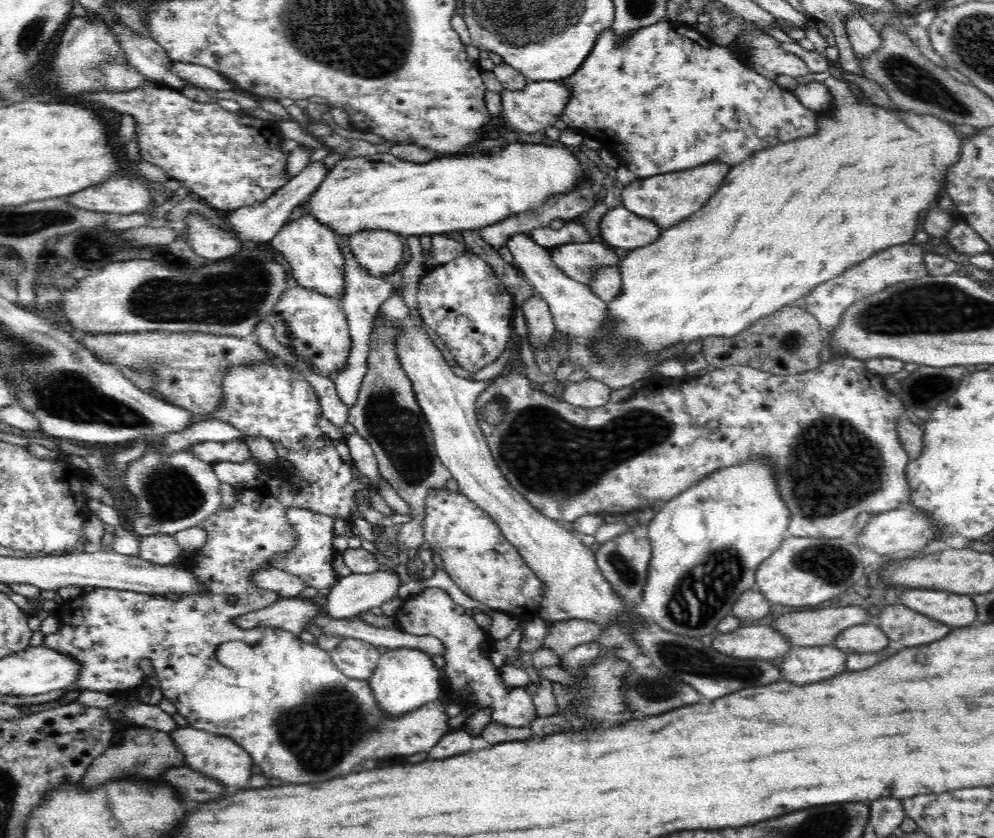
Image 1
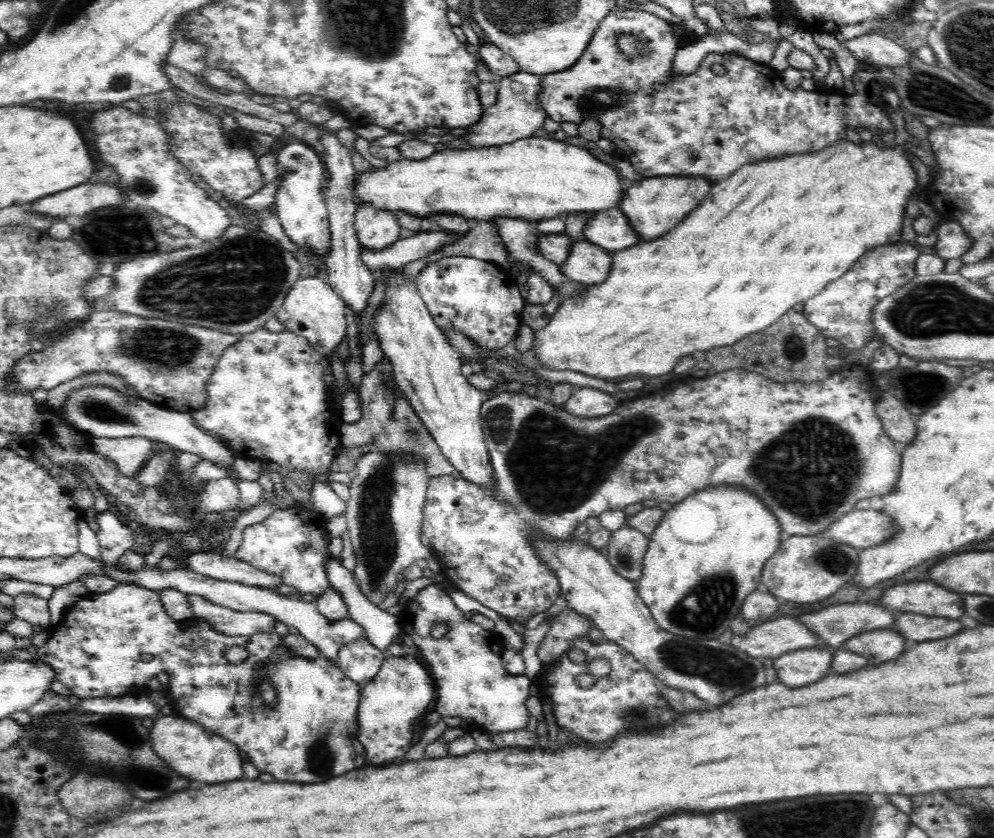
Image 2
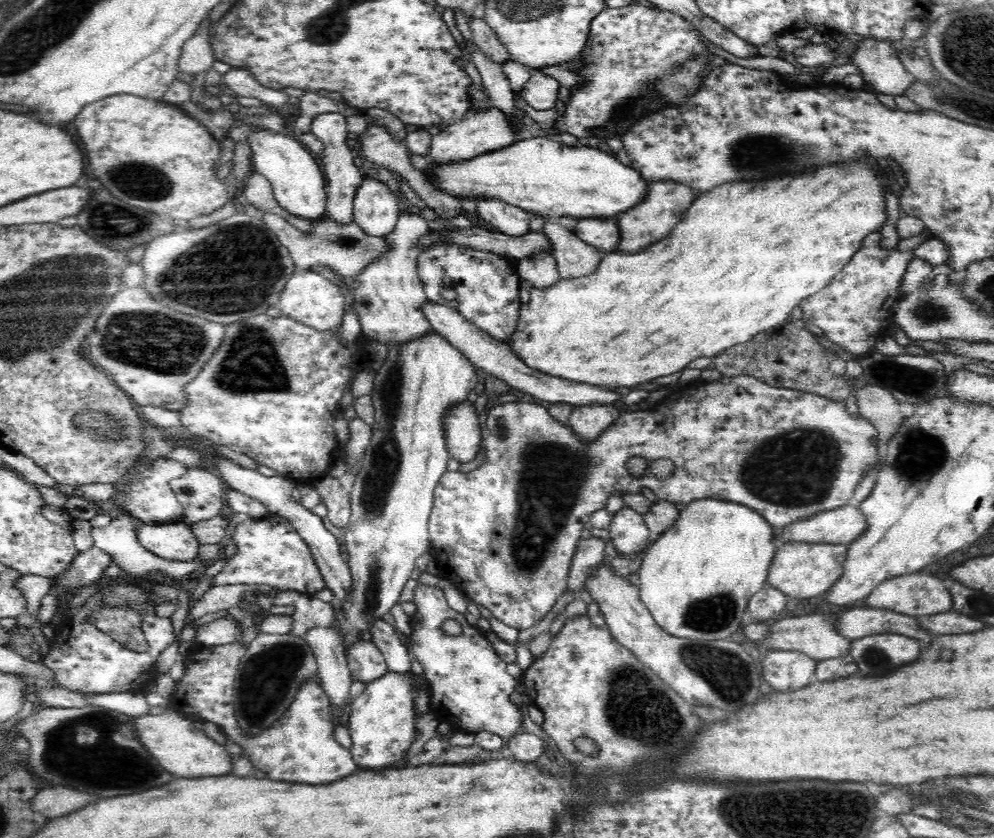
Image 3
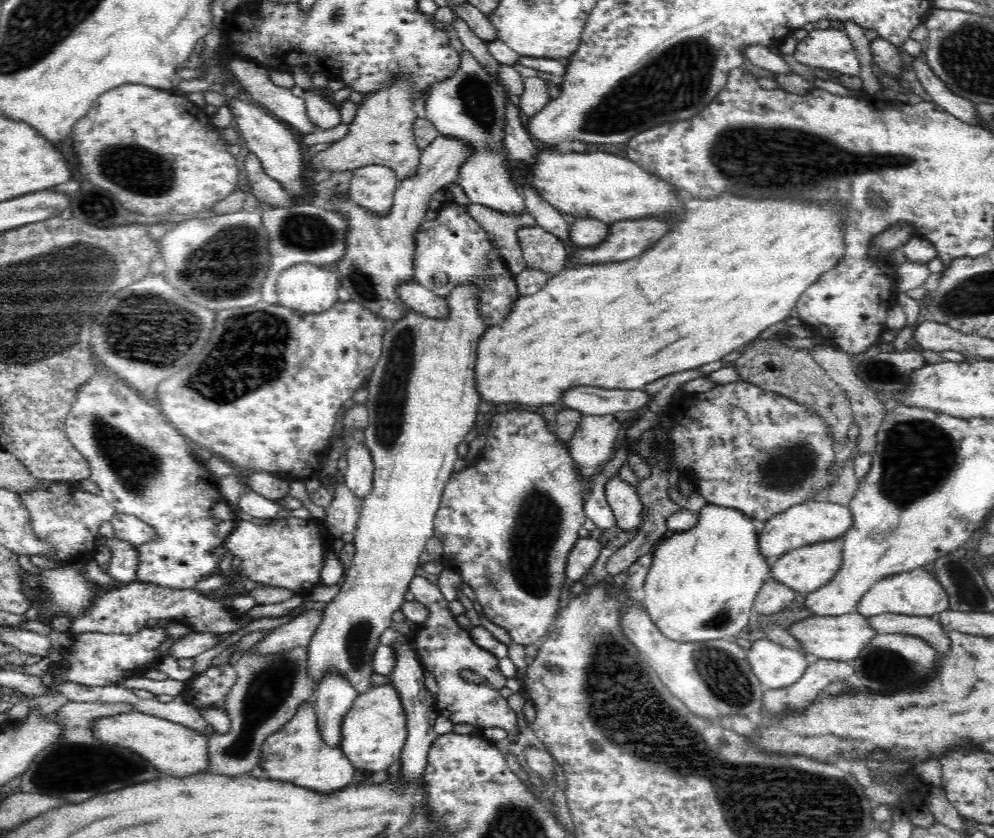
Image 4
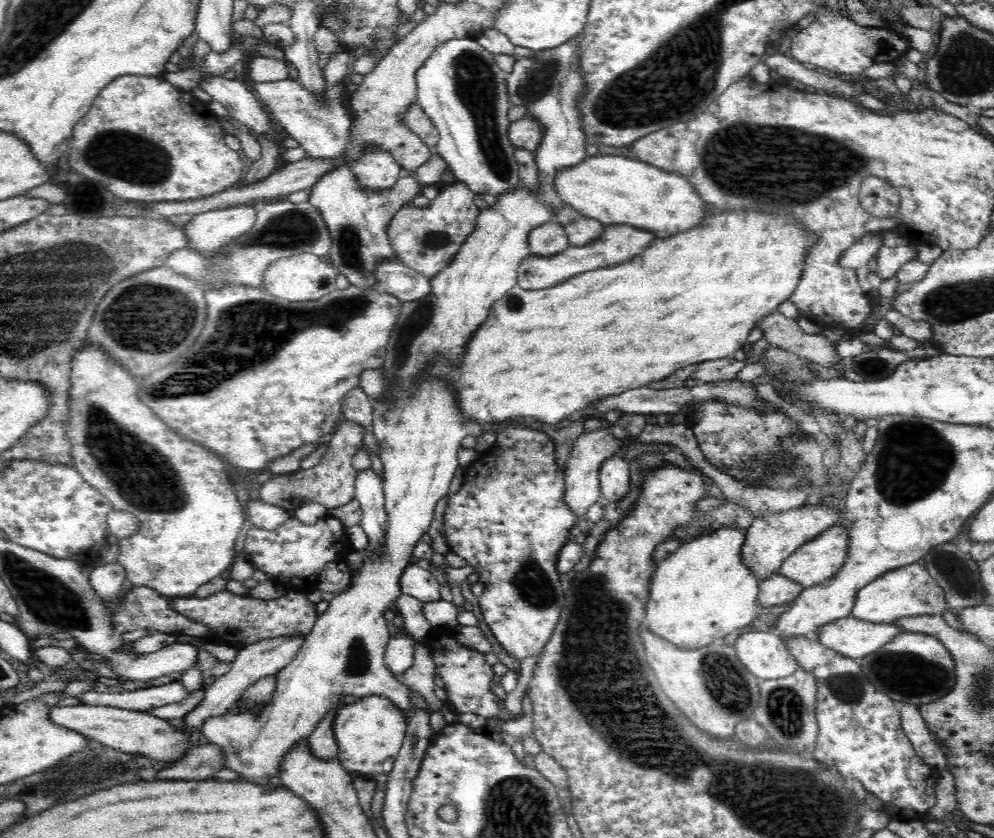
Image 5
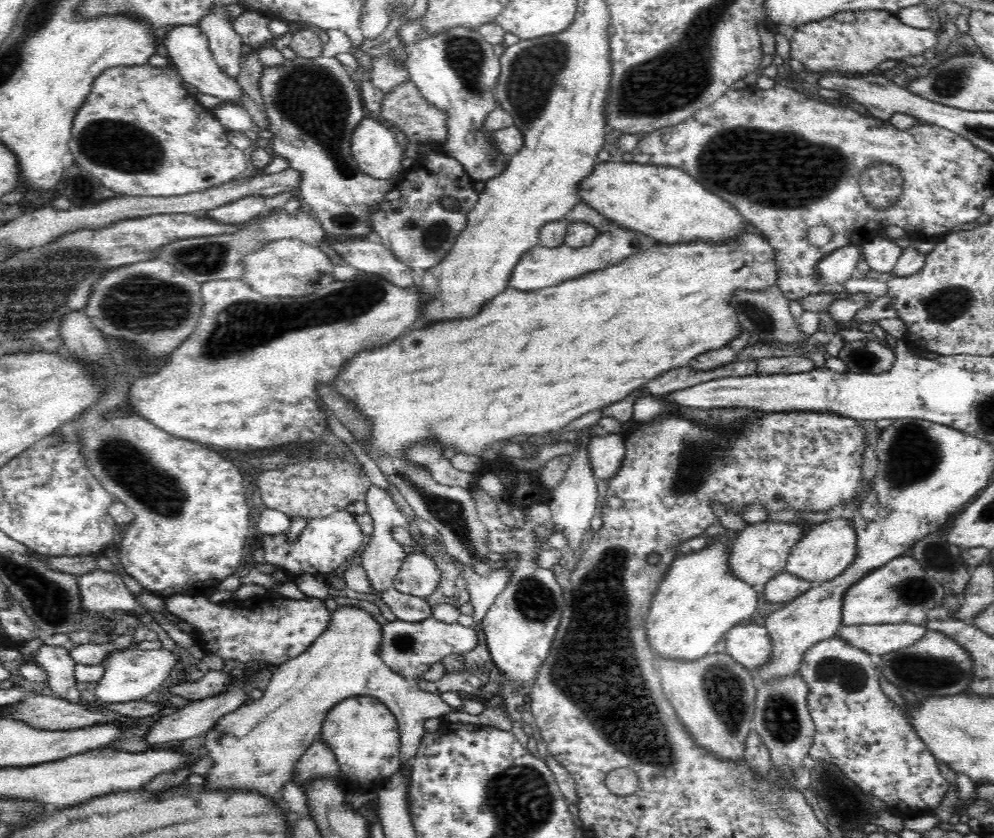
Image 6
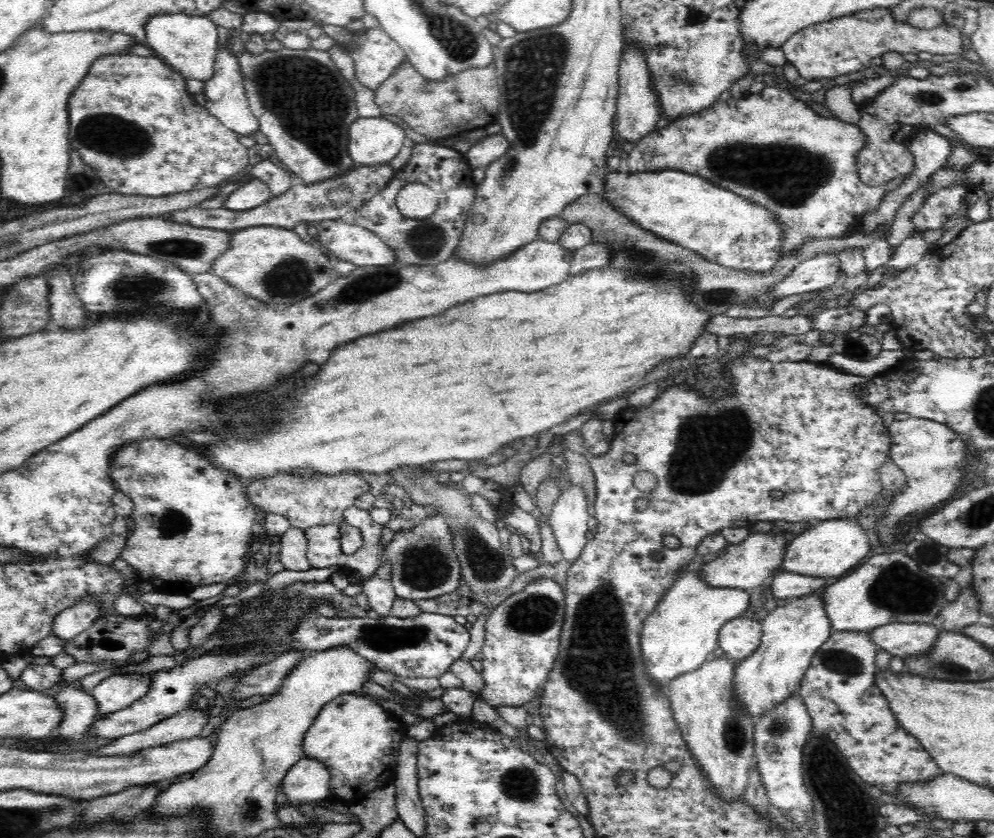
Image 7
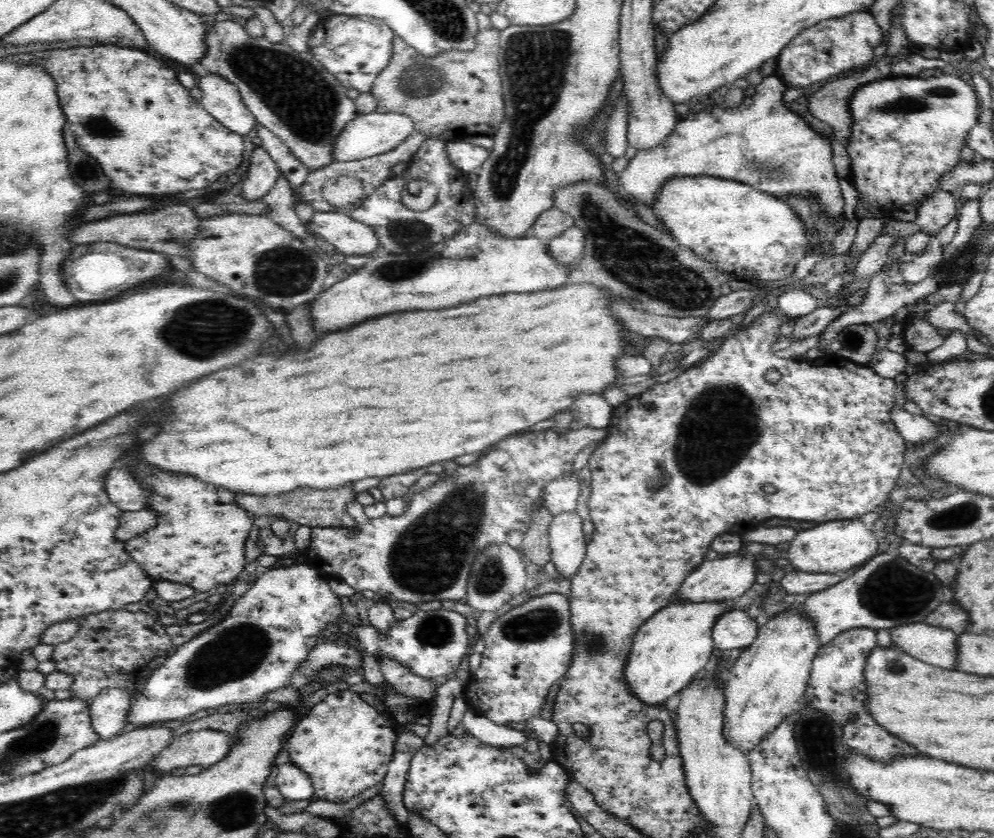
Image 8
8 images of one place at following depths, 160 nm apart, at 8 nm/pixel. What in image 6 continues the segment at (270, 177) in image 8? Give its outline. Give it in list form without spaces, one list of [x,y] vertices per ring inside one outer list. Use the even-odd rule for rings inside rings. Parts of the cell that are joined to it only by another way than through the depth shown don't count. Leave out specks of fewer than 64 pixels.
[[[252,195],[210,209],[206,217],[227,225],[237,225],[248,223],[261,213],[266,212],[268,212],[266,208],[266,197]]]

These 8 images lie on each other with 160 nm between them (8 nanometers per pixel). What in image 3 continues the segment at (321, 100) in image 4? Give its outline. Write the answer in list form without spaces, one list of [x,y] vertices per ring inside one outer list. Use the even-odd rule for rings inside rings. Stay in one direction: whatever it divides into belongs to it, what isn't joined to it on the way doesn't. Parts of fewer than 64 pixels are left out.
[[[327,112],[324,114],[318,114],[312,119],[310,123],[314,136],[322,142],[324,145],[324,156],[321,160],[323,172],[325,173],[325,180],[327,183],[327,207],[325,210],[325,216],[332,221],[338,221],[338,223],[352,222],[353,220],[353,200],[356,196],[356,190],[365,175],[360,173],[360,169],[354,165],[355,153],[347,144],[346,134],[348,128],[346,127],[346,117],[343,114],[336,112]]]

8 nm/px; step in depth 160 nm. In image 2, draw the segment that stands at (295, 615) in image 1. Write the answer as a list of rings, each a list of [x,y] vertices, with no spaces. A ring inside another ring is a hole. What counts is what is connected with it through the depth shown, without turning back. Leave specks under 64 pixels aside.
[[[188,595],[194,614],[210,623],[210,629],[230,636],[250,636],[272,632],[278,618],[258,611],[237,611],[197,595]]]

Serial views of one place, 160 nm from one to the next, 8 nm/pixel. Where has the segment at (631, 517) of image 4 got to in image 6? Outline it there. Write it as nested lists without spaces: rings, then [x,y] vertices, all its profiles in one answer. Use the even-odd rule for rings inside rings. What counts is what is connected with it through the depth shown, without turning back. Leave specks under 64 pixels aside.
[[[590,434],[585,447],[589,451],[589,463],[596,478],[607,482],[617,475],[625,459],[624,434]]]

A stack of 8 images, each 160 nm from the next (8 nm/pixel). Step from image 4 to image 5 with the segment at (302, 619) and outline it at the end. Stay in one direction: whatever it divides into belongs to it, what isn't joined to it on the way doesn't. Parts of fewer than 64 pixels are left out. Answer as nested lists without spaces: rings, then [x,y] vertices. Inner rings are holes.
[[[280,636],[278,638],[266,638],[260,640],[256,644],[244,646],[237,652],[237,657],[232,663],[231,669],[219,676],[215,681],[203,689],[204,698],[200,704],[196,705],[187,715],[184,715],[184,731],[190,728],[198,728],[199,730],[204,726],[206,718],[225,715],[230,706],[235,706],[244,690],[248,690],[248,686],[252,686],[260,678],[268,675],[273,675],[279,670],[282,670],[300,650],[302,643],[305,641],[306,636]]]

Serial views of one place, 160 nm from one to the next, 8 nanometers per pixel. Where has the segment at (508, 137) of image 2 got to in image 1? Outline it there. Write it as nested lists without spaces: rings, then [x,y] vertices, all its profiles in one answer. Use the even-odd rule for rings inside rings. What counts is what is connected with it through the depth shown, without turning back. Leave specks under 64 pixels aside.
[[[528,81],[521,89],[503,89],[501,92],[502,112],[500,118],[493,121],[497,123],[498,129],[505,138],[516,132],[526,132],[526,134],[543,131],[547,126],[553,126],[559,120],[566,103],[569,101],[571,92],[569,86],[564,86],[561,81]]]

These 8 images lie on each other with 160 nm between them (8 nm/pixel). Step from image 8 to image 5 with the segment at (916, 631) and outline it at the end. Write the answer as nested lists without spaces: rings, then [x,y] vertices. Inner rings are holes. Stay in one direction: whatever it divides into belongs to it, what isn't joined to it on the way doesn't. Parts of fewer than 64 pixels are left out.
[[[850,616],[820,628],[814,638],[826,648],[857,659],[880,650],[904,631],[894,623],[865,622]]]

